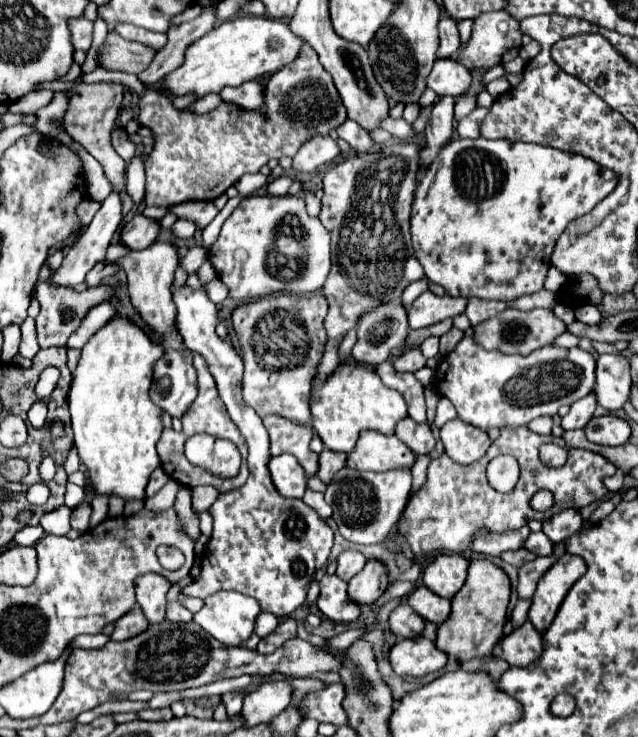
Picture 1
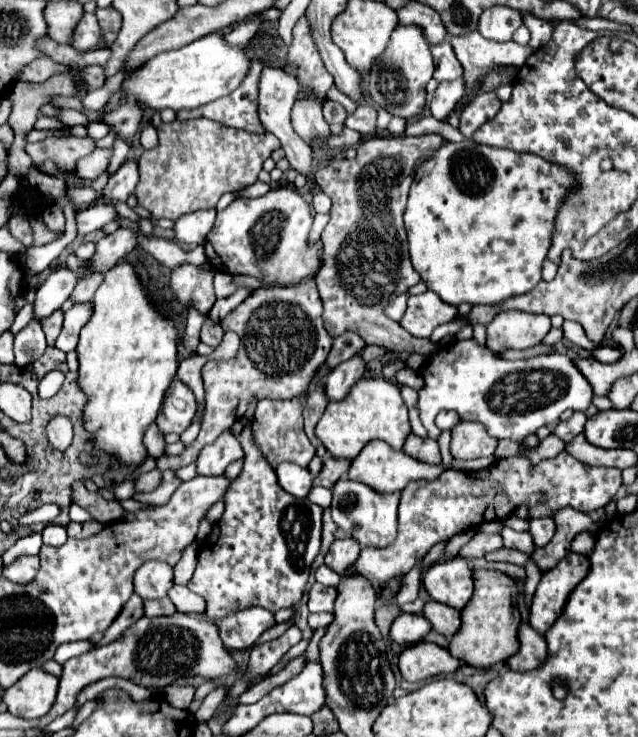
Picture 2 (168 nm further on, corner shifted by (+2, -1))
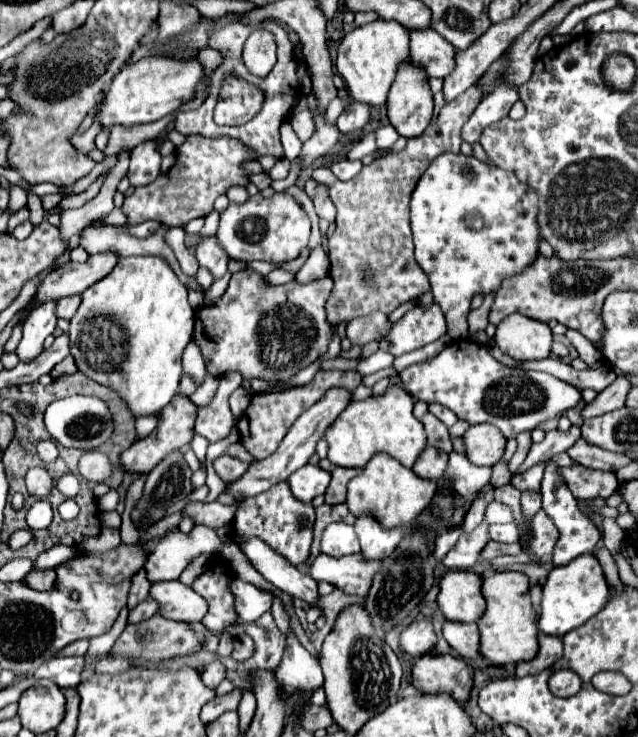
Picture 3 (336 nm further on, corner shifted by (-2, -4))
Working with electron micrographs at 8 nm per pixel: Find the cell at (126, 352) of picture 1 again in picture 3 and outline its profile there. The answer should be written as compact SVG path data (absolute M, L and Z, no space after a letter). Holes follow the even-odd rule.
M161 255L119 257L113 271L81 293L81 305L69 321L69 345L77 369L89 379L117 391L135 417L153 415L177 395L181 379L181 355L191 341L193 309L187 301L187 289Z

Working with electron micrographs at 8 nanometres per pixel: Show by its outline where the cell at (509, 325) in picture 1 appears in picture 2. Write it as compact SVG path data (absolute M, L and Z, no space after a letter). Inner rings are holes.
M503 310L487 324L487 348L497 354L509 348L525 350L539 344L549 330L551 318L547 314Z

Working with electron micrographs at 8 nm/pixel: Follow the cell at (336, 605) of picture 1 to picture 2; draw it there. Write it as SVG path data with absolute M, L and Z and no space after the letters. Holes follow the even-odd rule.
M317 582L309 590L309 612L333 612L333 604L337 598L335 586L323 586Z

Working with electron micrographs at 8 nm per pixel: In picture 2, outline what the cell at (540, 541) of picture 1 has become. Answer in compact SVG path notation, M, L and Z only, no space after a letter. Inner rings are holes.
M505 526L503 532L501 532L501 536L503 536L503 544L507 548L511 548L511 550L521 550L525 554L533 554L533 550L537 548L533 544L531 534L527 534L527 532L515 532L515 530L511 530L511 528Z

